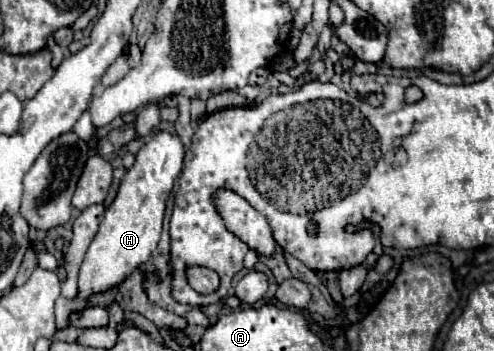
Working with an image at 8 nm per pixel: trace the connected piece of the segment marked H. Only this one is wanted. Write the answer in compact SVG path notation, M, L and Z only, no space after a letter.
M157 131L151 141L139 149L133 167L127 169L125 177L121 179L119 193L99 225L99 233L87 249L79 271L77 297L73 301L59 297L55 303L55 317L59 329L67 327L67 319L73 311L81 311L85 307L89 295L119 285L125 277L131 275L133 269L137 269L137 265L145 263L151 257L161 237L161 223L167 199L171 195L175 179L183 169L183 157L185 147L181 137L177 133L167 131Z

